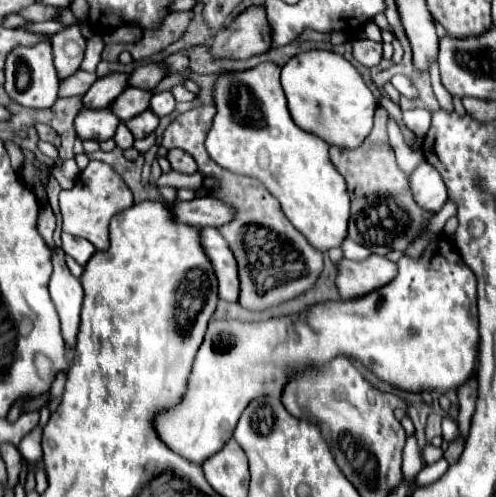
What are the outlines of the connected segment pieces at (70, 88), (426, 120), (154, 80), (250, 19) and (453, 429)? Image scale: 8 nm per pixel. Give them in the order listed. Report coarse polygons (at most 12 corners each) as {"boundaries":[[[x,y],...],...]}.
{"boundaries":[[[87,71],[71,75],[59,97],[83,97],[97,75]],[[427,109],[403,111],[403,121],[415,135],[425,135],[431,125]],[[165,63],[139,65],[129,85],[151,91],[165,77]],[[249,7],[211,45],[213,59],[249,59],[271,47],[263,7]],[[443,419],[443,439],[455,441],[459,435],[455,419]]]}

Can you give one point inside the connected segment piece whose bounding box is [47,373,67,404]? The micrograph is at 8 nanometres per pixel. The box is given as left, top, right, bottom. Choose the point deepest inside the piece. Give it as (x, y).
(57, 388)

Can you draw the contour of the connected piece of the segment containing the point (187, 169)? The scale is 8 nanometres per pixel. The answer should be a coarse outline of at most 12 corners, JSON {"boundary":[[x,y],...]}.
{"boundary":[[169,149],[167,159],[179,173],[197,171],[195,159],[181,149]]}

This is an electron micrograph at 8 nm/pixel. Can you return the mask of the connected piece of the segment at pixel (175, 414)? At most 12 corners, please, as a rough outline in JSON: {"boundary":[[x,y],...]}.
{"boundary":[[445,231],[361,299],[211,323],[153,419],[201,465],[293,365],[421,393],[477,371],[475,273]]}

